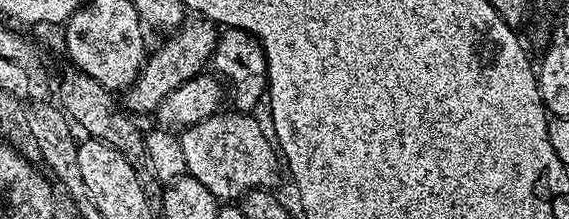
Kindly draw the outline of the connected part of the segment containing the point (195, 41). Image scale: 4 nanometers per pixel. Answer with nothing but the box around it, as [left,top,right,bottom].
[125,18,219,114]

